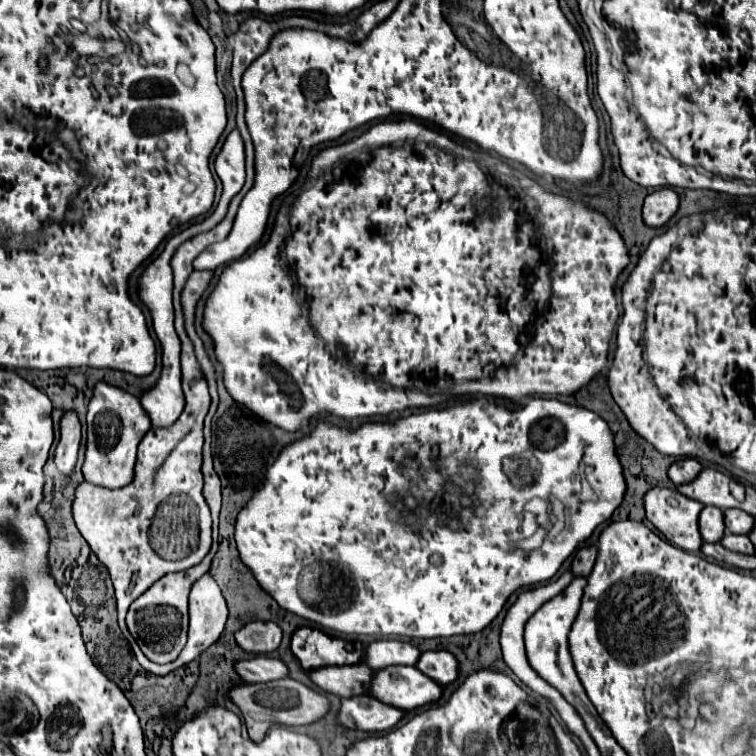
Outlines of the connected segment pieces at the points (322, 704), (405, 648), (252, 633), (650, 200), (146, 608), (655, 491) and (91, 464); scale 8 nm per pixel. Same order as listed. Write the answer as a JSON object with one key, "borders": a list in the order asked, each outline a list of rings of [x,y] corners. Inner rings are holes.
{"borders":[[[[281,678],[277,682],[265,682],[265,684],[237,684],[229,690],[227,696],[241,708],[249,736],[255,742],[259,742],[271,726],[277,726],[277,724],[279,726],[313,724],[321,716],[325,716],[325,712],[329,710],[329,702],[325,696],[317,694],[315,690],[311,690],[305,684],[291,680],[291,678]]],[[[375,640],[367,646],[363,662],[373,670],[381,670],[387,666],[403,664],[403,666],[415,666],[419,660],[419,650],[411,646],[409,642],[401,640]]],[[[249,622],[235,634],[235,640],[245,652],[269,654],[281,644],[281,628],[275,622]]],[[[671,188],[655,190],[645,198],[643,220],[647,226],[653,228],[665,226],[677,212],[677,208],[679,208],[679,196]]],[[[215,546],[203,558],[203,562],[199,562],[197,566],[193,566],[189,570],[173,572],[173,574],[167,574],[167,576],[159,578],[157,584],[153,584],[143,596],[139,596],[129,606],[129,612],[127,612],[129,632],[133,634],[133,638],[137,640],[137,644],[141,646],[143,654],[149,660],[165,664],[165,662],[175,660],[181,654],[181,650],[187,642],[187,630],[189,630],[189,592],[191,592],[191,586],[203,574],[209,572],[213,556],[215,556]]],[[[655,486],[645,494],[647,520],[675,546],[699,552],[703,540],[697,528],[697,518],[703,508],[697,500],[691,500],[675,488]]],[[[103,380],[97,382],[87,410],[87,452],[83,464],[85,480],[105,488],[123,488],[131,484],[135,476],[137,446],[149,428],[149,414],[143,410],[137,396]]]]}

